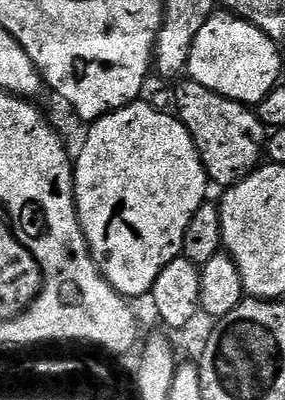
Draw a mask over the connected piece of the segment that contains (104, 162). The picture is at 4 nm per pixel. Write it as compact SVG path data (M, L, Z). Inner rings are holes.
M133 102L124 108L116 108L110 114L106 114L100 120L91 121L88 137L84 140L84 145L80 148L80 153L74 156L74 171L76 174L76 213L80 219L80 225L84 231L84 237L88 243L88 249L96 257L96 265L100 268L100 273L114 286L114 290L119 296L133 298L132 296L147 297L154 286L154 278L162 274L162 270L173 260L175 256L181 255L184 251L184 239L186 238L186 226L190 226L190 218L198 210L198 206L206 203L204 196L210 189L210 181L202 158L196 149L196 143L191 134L186 130L186 126L178 118L167 120L164 116L156 113L156 108L152 104L145 102ZM144 228L152 228L152 240L144 240Z

